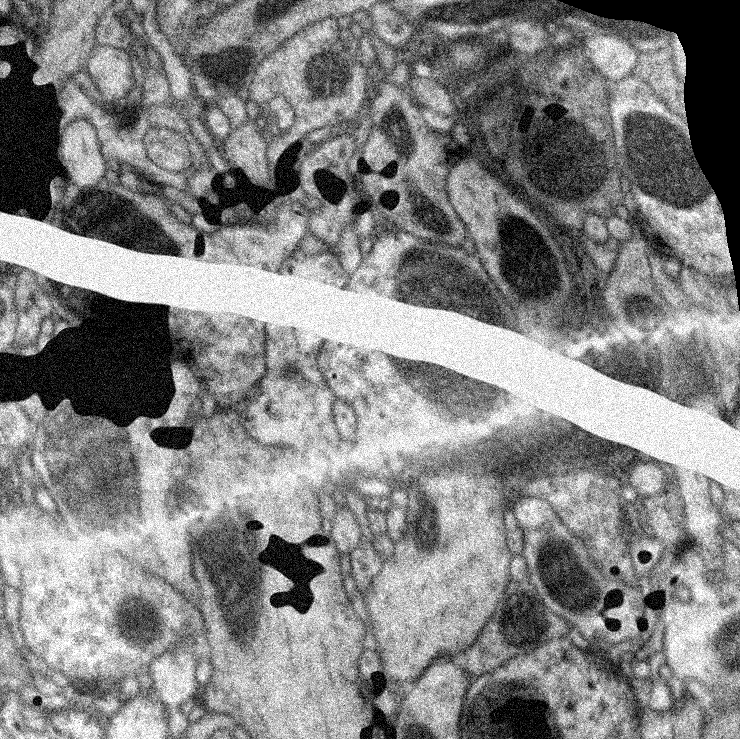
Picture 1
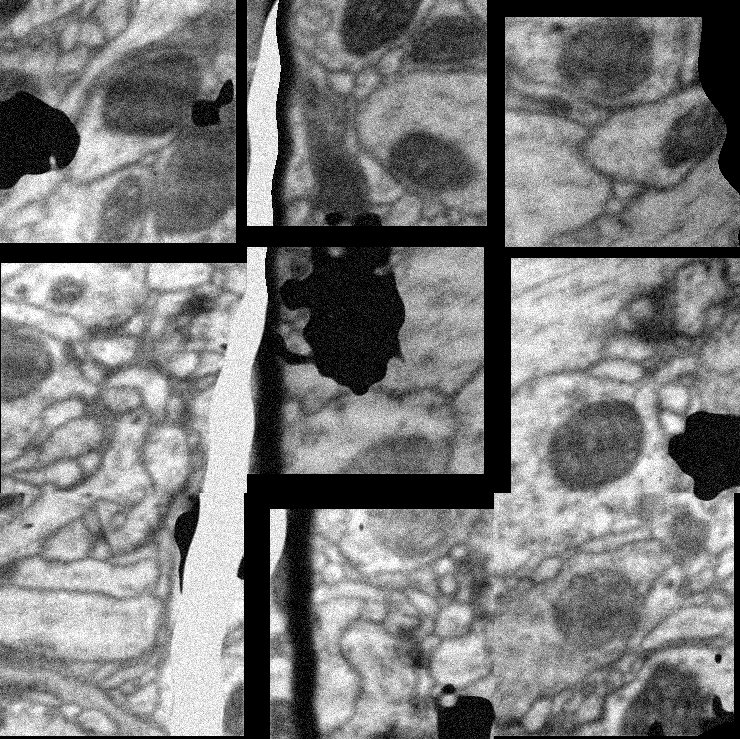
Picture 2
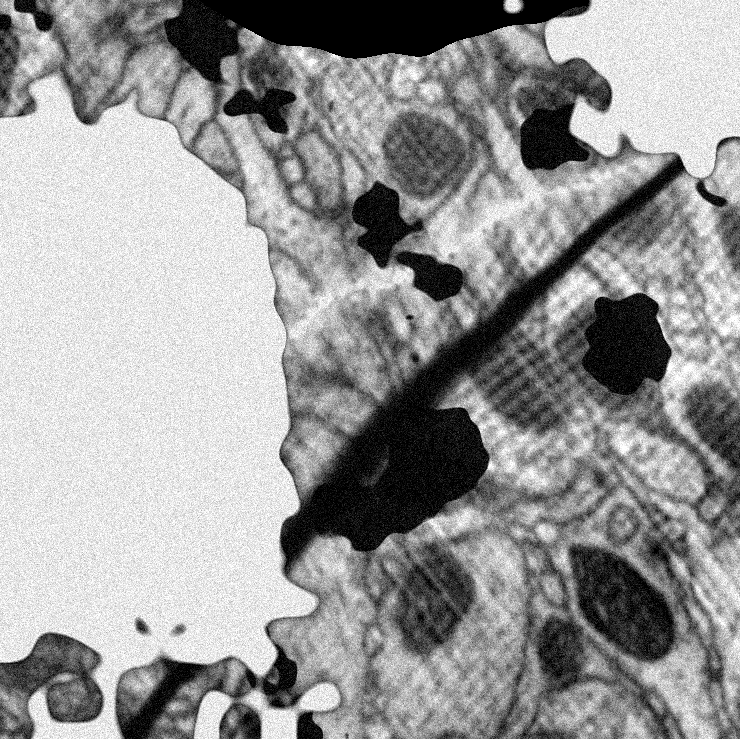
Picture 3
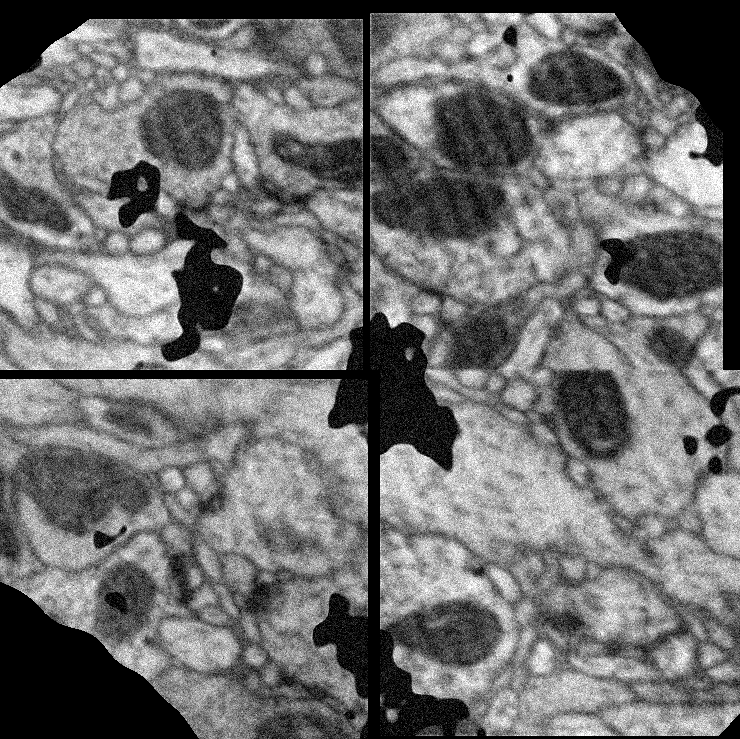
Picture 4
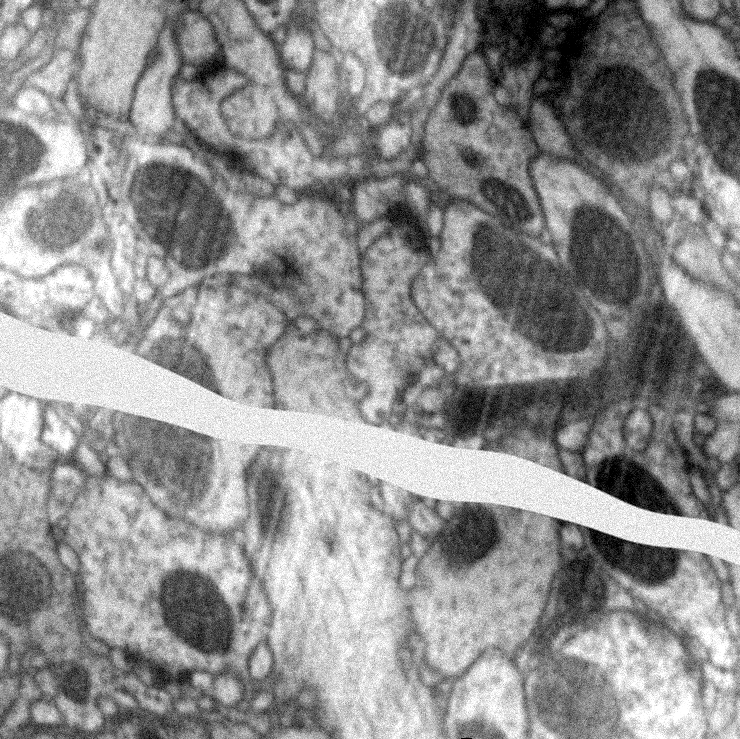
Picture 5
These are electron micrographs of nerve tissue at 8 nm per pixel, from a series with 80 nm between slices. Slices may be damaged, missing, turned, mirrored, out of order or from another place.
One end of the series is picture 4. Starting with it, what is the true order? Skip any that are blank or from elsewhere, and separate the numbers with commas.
4, 3, 2, 5, 1

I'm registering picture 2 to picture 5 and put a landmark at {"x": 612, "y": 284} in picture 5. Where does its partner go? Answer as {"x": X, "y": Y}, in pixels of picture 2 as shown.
{"x": 171, "y": 87}

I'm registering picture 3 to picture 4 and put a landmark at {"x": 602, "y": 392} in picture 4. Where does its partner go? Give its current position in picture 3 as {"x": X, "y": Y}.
{"x": 447, "y": 609}

